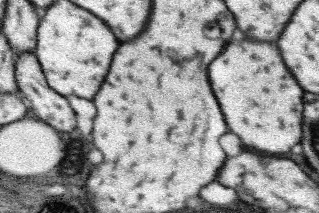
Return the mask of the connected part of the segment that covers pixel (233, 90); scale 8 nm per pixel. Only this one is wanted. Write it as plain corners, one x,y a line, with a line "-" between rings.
230,40
226,50
220,52
220,58
210,62
208,82
228,130
232,130
246,148
264,154
284,154
300,142
302,90
284,68
276,44

